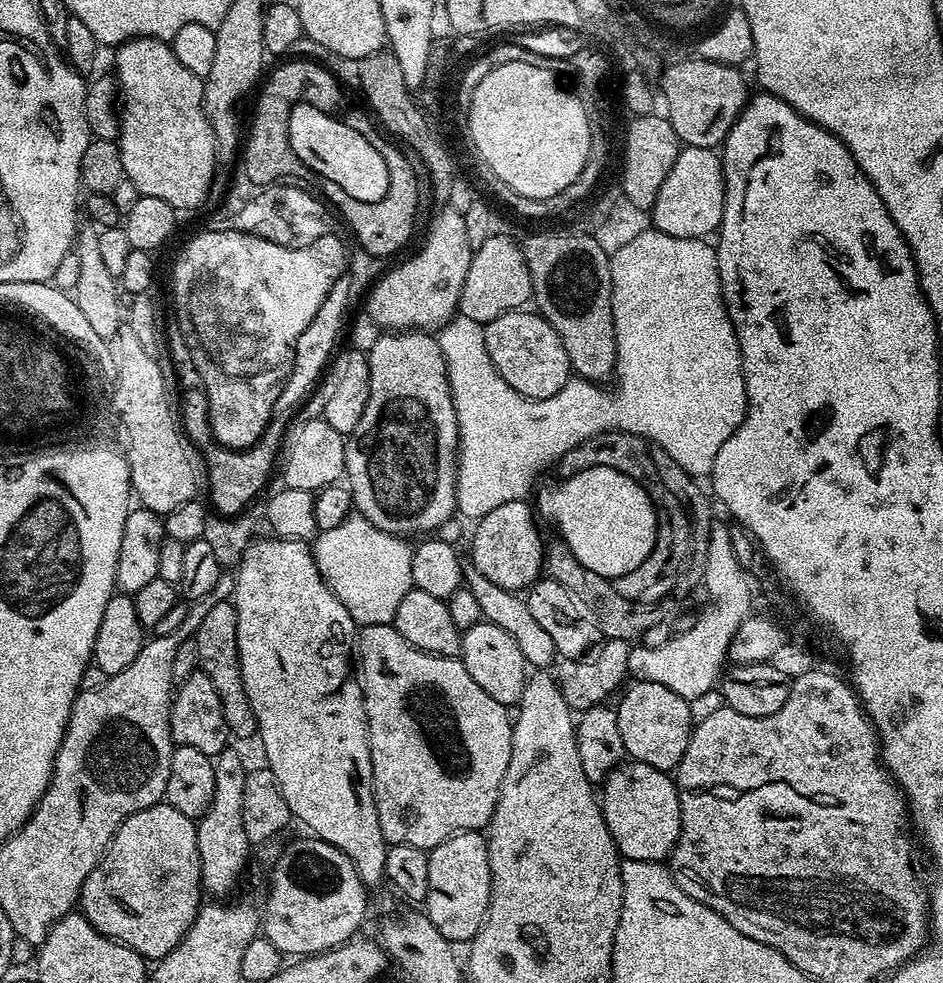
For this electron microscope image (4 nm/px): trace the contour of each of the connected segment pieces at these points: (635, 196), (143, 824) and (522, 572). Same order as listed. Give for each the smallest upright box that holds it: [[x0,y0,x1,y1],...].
[[622,114,682,210],[78,802,202,962],[471,500,546,592]]

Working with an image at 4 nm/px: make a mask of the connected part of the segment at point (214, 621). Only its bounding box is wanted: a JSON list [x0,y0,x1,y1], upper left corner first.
[194,599,257,740]

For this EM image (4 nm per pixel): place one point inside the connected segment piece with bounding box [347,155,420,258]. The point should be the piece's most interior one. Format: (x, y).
(384, 226)

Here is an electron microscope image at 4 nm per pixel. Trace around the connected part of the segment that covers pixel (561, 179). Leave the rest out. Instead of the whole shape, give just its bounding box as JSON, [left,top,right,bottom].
[466,62,590,200]

